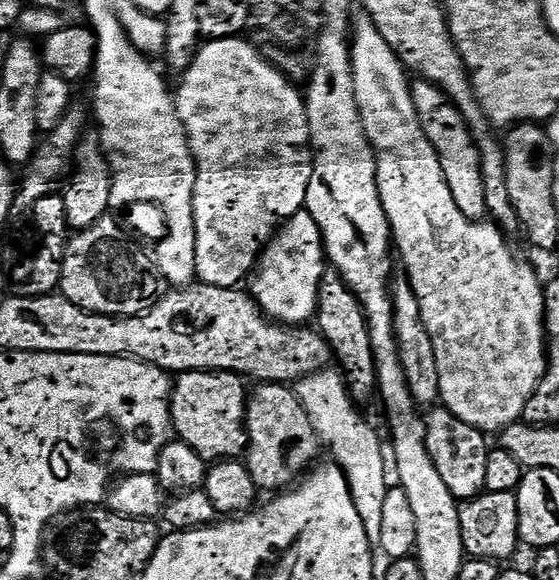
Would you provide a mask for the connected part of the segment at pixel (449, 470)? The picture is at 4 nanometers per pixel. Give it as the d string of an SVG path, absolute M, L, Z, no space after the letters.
M435 409L428 415L431 416L426 416L425 424L429 457L433 457L437 473L441 473L445 485L449 485L449 493L453 493L459 501L476 499L478 495L484 494L487 491L485 464L489 461L488 436L473 425L465 425L465 421L453 417L453 413L449 413L446 409Z

